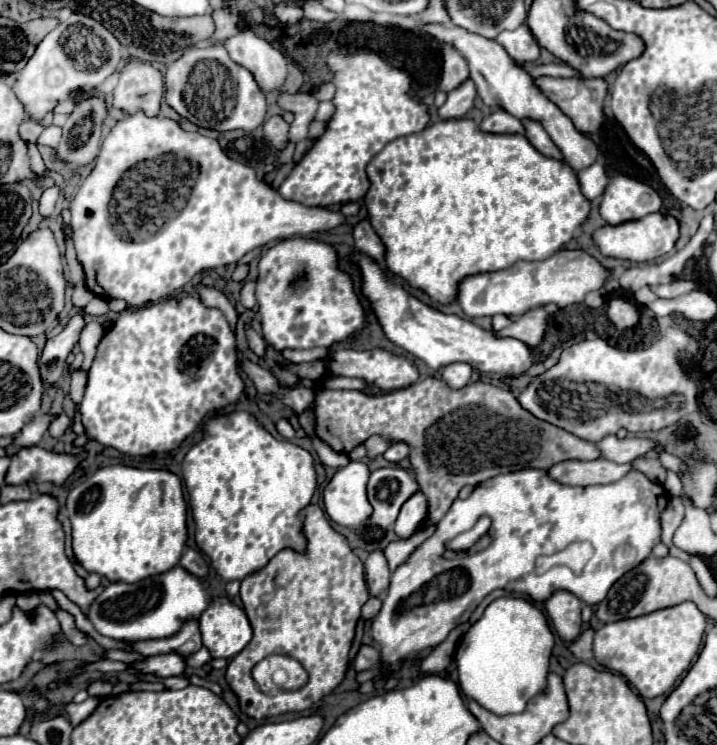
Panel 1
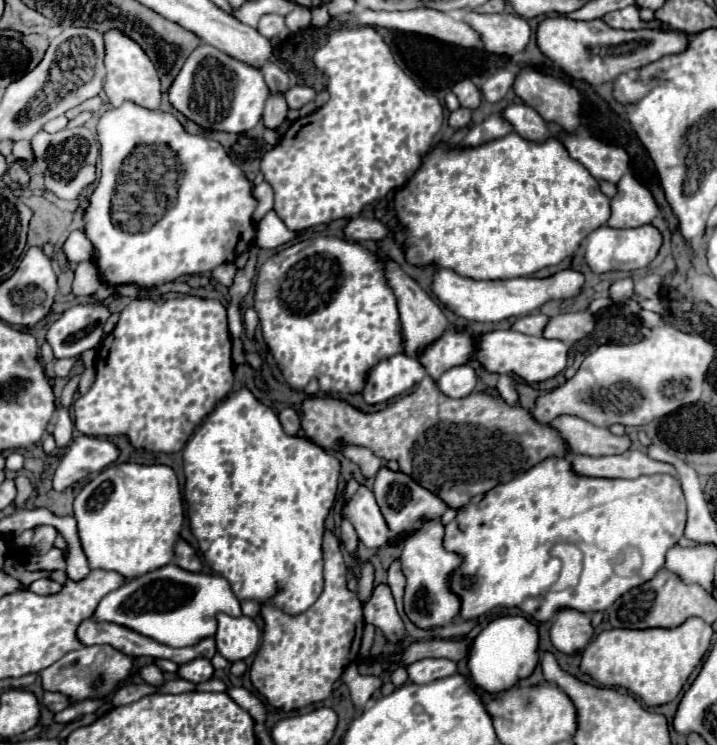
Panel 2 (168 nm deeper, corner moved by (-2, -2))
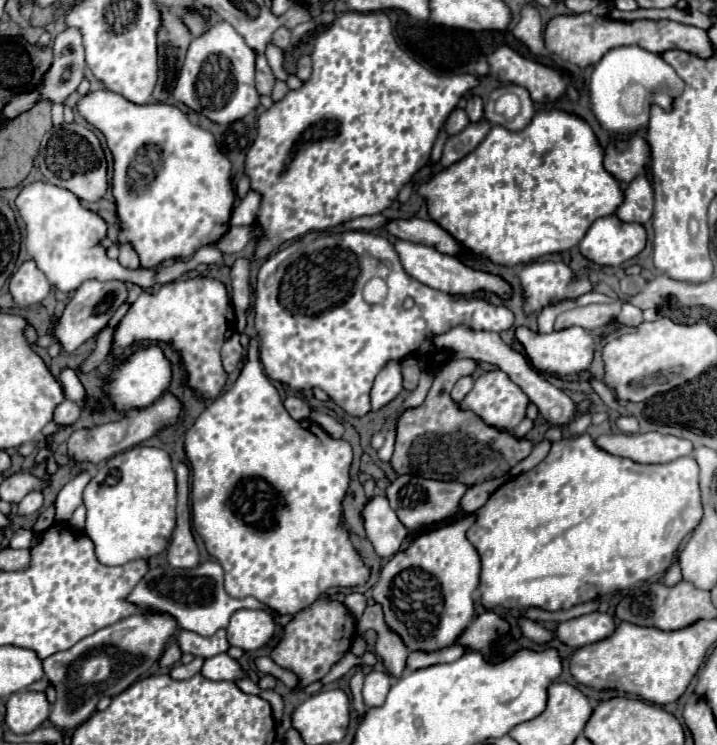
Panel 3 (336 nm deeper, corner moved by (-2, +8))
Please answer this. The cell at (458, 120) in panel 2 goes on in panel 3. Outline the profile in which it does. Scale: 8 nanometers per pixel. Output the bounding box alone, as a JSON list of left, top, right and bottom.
[445,109,469,135]

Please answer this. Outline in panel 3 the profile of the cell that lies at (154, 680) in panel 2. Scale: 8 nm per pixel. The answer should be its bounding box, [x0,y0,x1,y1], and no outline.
[159,641,181,669]

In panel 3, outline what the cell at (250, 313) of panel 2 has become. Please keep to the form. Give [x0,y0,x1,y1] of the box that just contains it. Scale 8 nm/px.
[185,339,371,615]

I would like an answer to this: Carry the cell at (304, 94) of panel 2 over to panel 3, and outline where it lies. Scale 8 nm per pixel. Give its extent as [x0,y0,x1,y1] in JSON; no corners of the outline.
[265,43,287,79]

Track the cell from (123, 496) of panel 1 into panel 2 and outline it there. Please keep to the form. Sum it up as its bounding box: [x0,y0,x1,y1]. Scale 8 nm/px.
[73,463,183,579]

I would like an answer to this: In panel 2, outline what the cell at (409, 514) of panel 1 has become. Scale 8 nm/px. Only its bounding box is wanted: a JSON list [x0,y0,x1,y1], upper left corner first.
[403,519,459,627]

